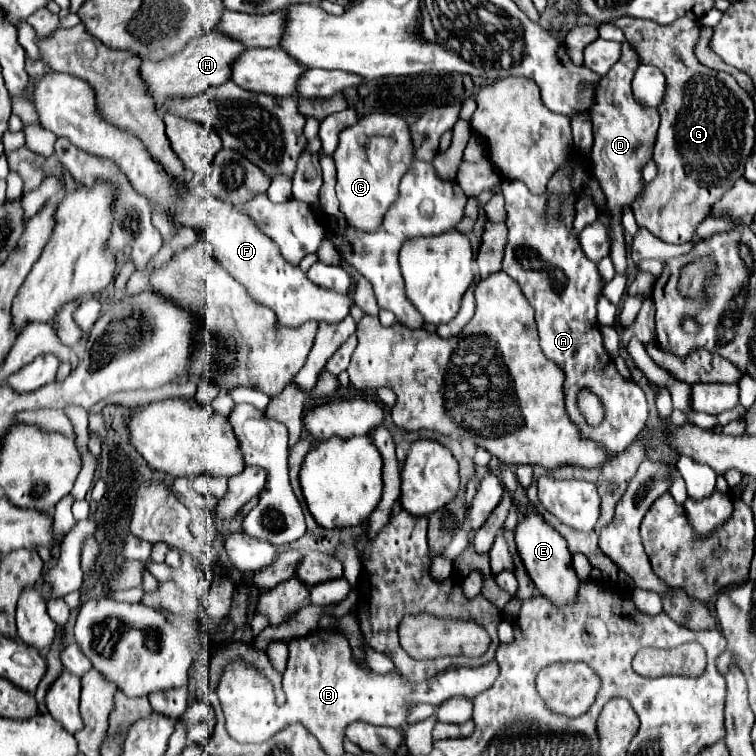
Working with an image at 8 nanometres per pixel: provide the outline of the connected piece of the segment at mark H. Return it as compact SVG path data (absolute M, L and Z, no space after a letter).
M212 30L190 40L180 54L162 58L158 62L144 60L140 66L140 74L152 98L156 100L156 110L162 110L162 106L170 98L192 98L194 94L200 94L202 90L206 90L208 86L220 86L222 82L228 82L230 64L240 56L242 50L244 46L240 42Z

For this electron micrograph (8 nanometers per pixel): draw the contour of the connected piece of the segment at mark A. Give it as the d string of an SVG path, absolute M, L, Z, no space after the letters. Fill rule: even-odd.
M510 180L502 182L502 194L506 198L506 212L508 212L508 218L506 218L508 244L504 250L502 270L512 280L518 282L518 286L526 294L528 302L536 310L540 348L542 348L544 356L550 358L552 362L556 362L558 366L562 366L562 370L566 374L564 396L566 396L566 412L568 412L570 420L578 426L578 430L584 438L598 442L602 448L606 448L606 452L610 456L615 456L620 452L620 448L626 448L638 436L638 432L644 430L646 418L648 418L648 406L646 406L646 398L644 398L642 388L636 382L634 384L626 382L620 376L620 372L616 370L612 358L610 358L610 368L608 368L608 352L602 346L600 326L596 320L596 306L598 306L598 298L602 294L604 284L602 284L596 264L590 262L586 258L586 254L582 254L582 248L578 246L578 236L572 234L572 222L574 222L574 214L576 214L576 210L574 210L576 196L574 194L534 196L534 194L530 194L530 190L526 190L526 186L522 182L510 182ZM584 388L592 390L598 398L602 398L606 402L606 418L600 426L590 426L586 422L586 418L582 418L582 412L578 410L578 392Z

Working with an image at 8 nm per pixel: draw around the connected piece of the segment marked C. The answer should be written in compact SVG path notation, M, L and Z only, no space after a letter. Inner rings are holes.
M384 112L360 118L358 124L342 130L334 162L338 170L336 194L340 212L356 230L374 232L382 224L382 214L386 214L390 204L398 198L398 184L414 162L414 142L408 122L396 114Z

